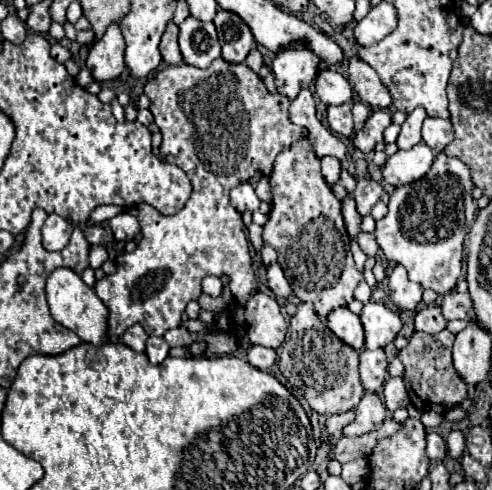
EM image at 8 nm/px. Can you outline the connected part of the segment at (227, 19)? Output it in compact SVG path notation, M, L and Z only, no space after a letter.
M218 10L214 24L222 46L222 58L228 64L244 62L248 52L254 48L254 36L250 28L236 14L224 12L224 10Z

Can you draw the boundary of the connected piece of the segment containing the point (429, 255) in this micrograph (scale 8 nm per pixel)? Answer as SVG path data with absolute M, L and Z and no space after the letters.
M438 154L424 178L406 186L398 186L394 190L388 202L388 214L382 220L376 220L374 238L378 248L384 252L384 256L390 262L402 264L408 270L408 278L412 282L418 282L422 288L430 288L438 294L448 294L456 286L456 280L462 274L462 258L464 258L462 242L476 218L472 188L474 184L468 166L462 160L450 158L446 154Z

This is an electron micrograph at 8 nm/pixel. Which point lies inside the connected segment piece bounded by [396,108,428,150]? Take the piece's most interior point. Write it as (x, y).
(410, 136)

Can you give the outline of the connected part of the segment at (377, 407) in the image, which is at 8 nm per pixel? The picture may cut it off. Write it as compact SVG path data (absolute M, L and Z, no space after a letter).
M364 394L360 404L356 406L356 420L350 422L342 434L344 436L360 436L364 432L376 430L382 426L386 416L386 406L376 394Z

